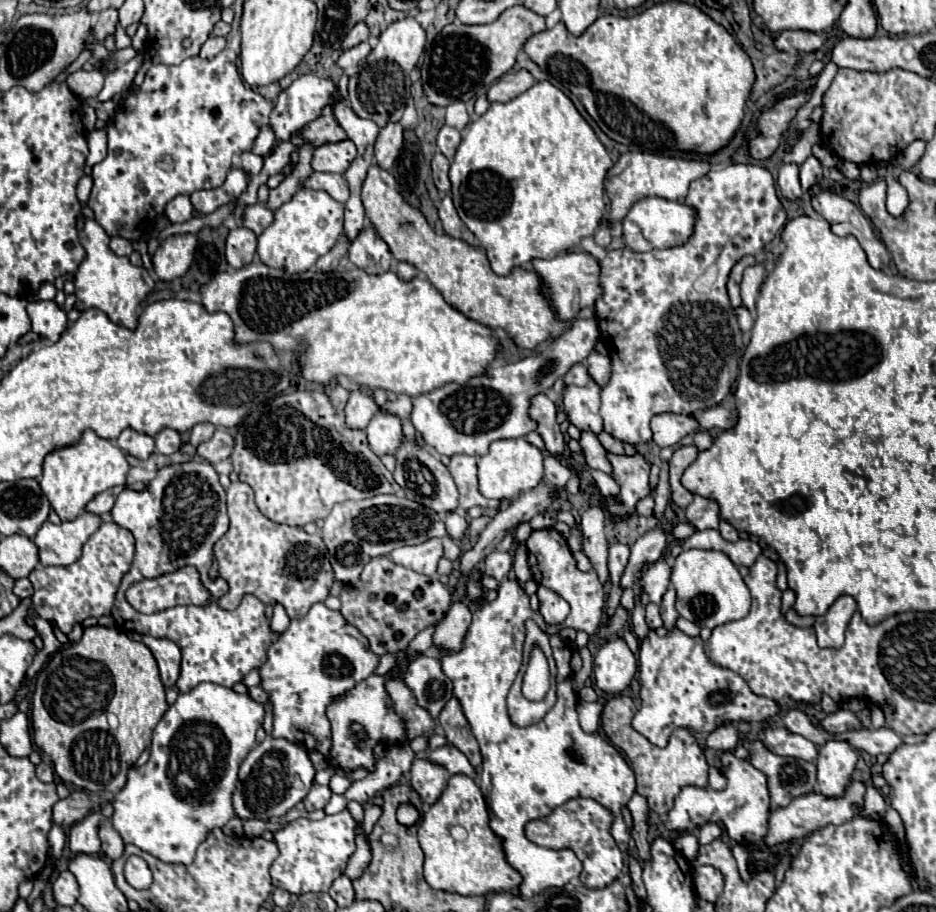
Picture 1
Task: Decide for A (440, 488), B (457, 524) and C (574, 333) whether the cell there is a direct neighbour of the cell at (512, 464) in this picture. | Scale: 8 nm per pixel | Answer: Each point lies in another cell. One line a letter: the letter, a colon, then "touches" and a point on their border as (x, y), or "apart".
A: apart
B: apart
C: touches (500, 439)

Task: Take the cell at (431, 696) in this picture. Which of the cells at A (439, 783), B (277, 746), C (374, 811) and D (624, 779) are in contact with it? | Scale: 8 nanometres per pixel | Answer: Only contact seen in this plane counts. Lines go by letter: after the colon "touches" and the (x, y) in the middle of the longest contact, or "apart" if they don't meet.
A: apart
B: apart
C: apart
D: touches (445, 675)

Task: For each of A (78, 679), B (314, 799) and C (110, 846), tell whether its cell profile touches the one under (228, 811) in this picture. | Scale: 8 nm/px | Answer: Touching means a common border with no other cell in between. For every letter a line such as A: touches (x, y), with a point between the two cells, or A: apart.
A: touches (157, 724)
B: apart
C: touches (117, 832)

